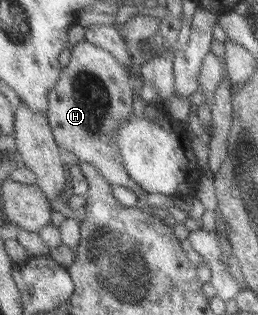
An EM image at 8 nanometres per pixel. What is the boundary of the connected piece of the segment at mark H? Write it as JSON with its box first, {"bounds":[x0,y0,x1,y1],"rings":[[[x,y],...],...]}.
{"bounds":[46,41,143,196],"rings":[[[86,41],[77,42],[68,64],[61,68],[56,84],[47,94],[46,119],[58,148],[93,166],[110,186],[128,188],[139,196],[143,190],[128,176],[117,150],[109,143],[118,125],[132,114],[132,73],[105,50]]]}

